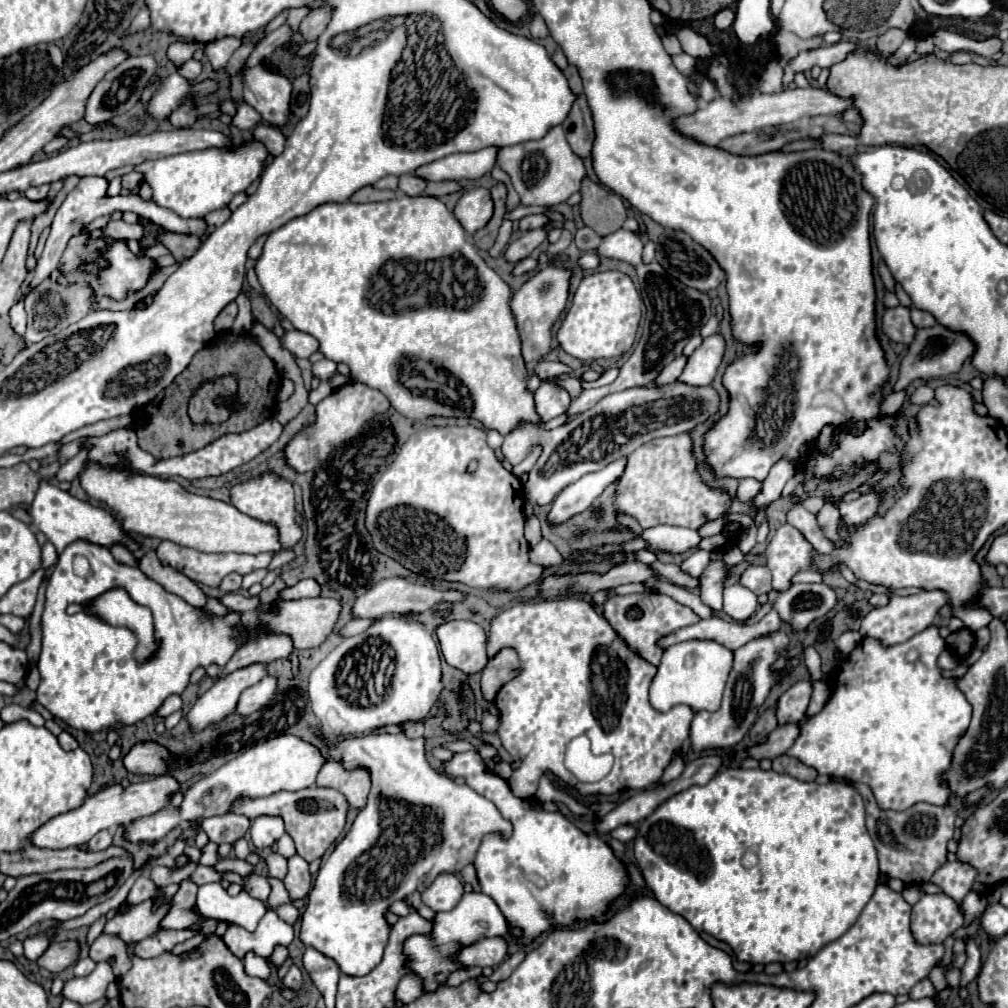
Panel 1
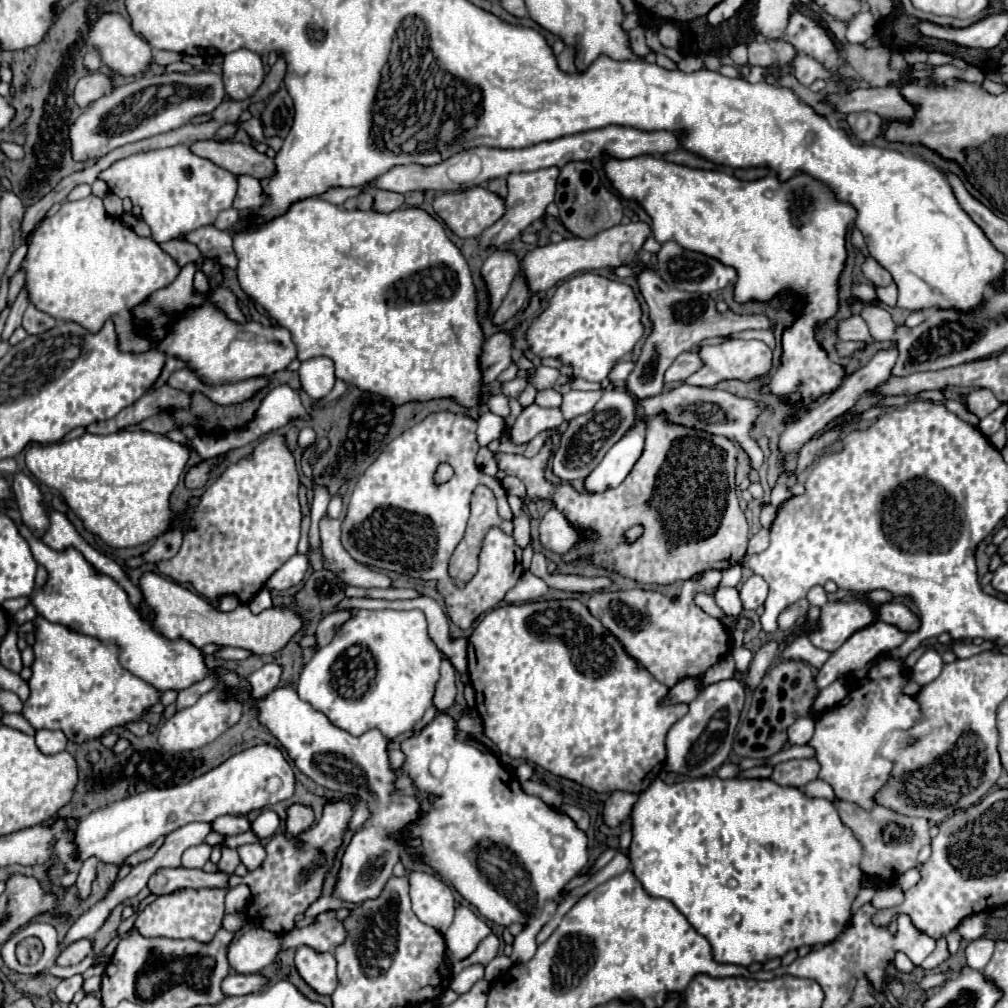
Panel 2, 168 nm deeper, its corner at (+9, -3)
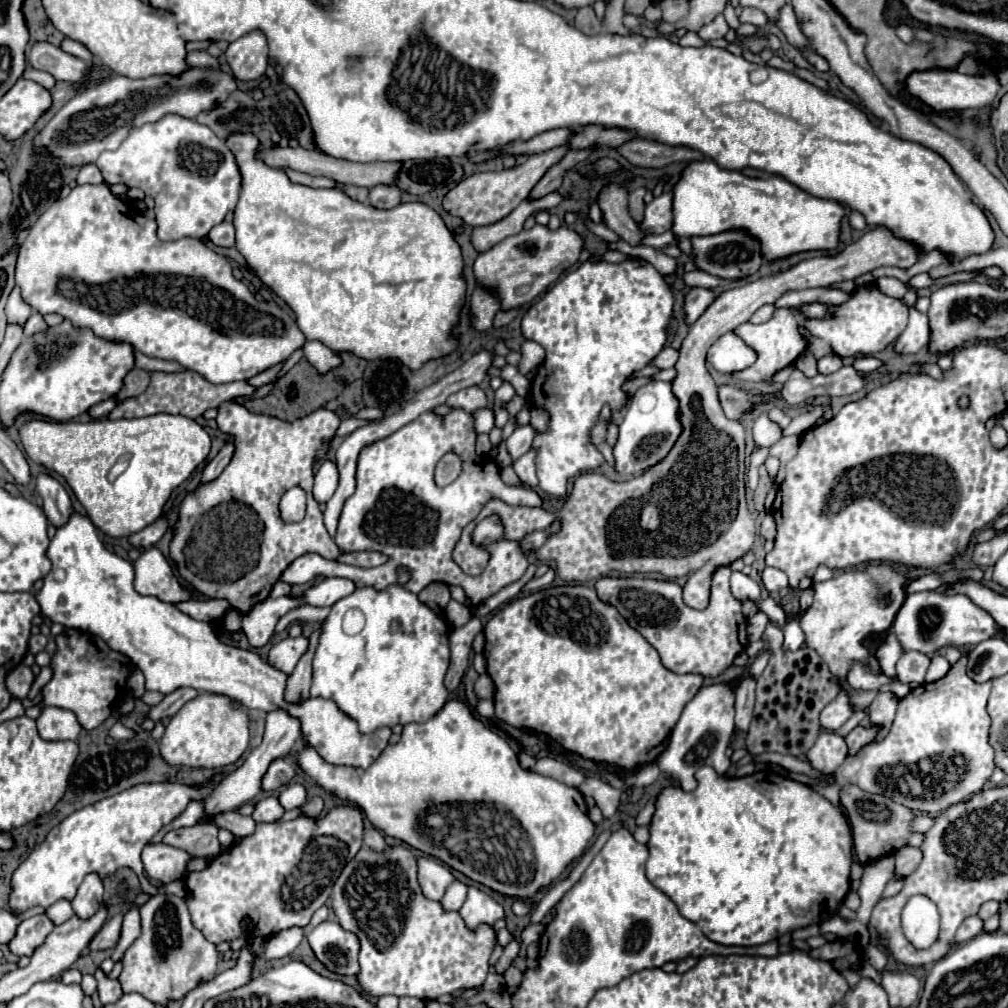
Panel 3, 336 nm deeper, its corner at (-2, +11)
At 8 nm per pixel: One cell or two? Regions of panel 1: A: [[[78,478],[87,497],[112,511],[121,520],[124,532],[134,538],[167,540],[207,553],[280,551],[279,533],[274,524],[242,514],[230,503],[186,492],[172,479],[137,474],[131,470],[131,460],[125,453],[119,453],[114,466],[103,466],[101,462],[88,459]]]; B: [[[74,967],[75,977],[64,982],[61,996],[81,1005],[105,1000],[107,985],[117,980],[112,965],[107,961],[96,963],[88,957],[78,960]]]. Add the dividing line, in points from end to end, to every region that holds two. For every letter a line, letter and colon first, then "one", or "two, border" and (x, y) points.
A: one
B: two, border (96, 963), (88, 974), (75, 977)

